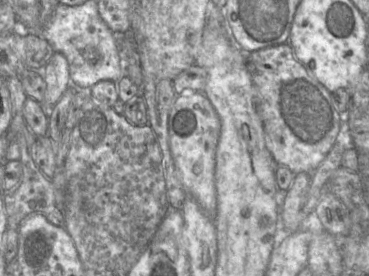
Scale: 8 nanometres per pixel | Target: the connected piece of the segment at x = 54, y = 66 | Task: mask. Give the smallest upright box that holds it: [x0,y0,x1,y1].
[39,53,71,117]

